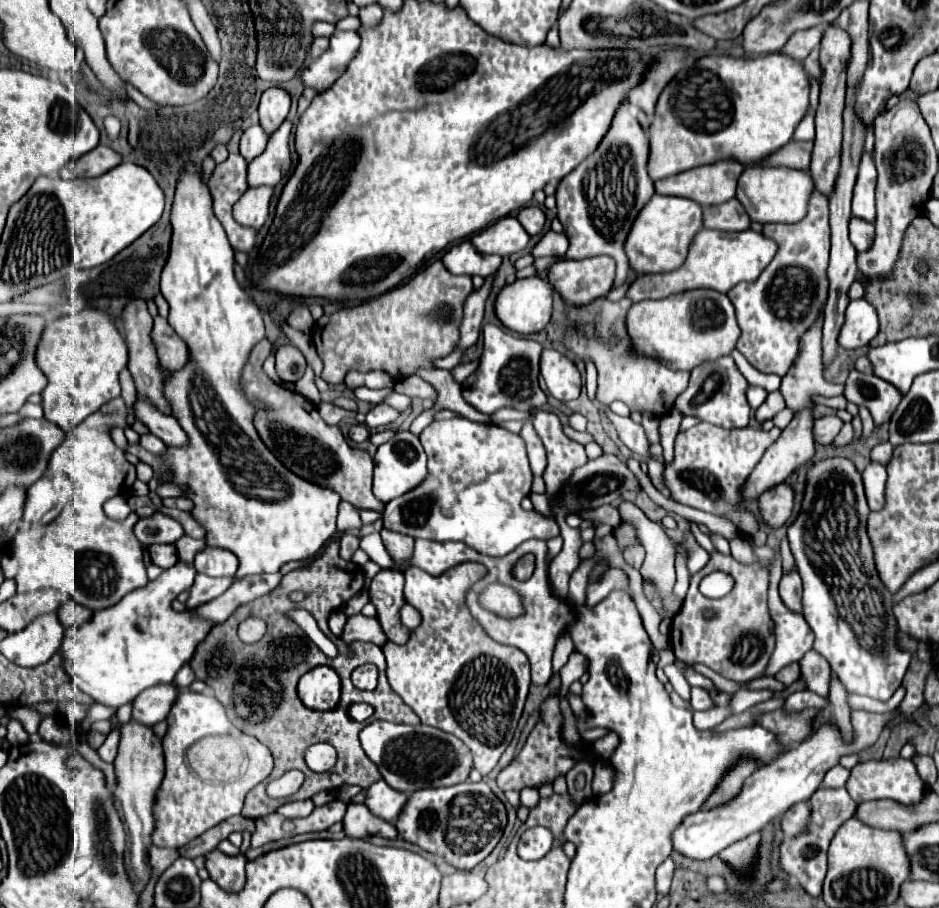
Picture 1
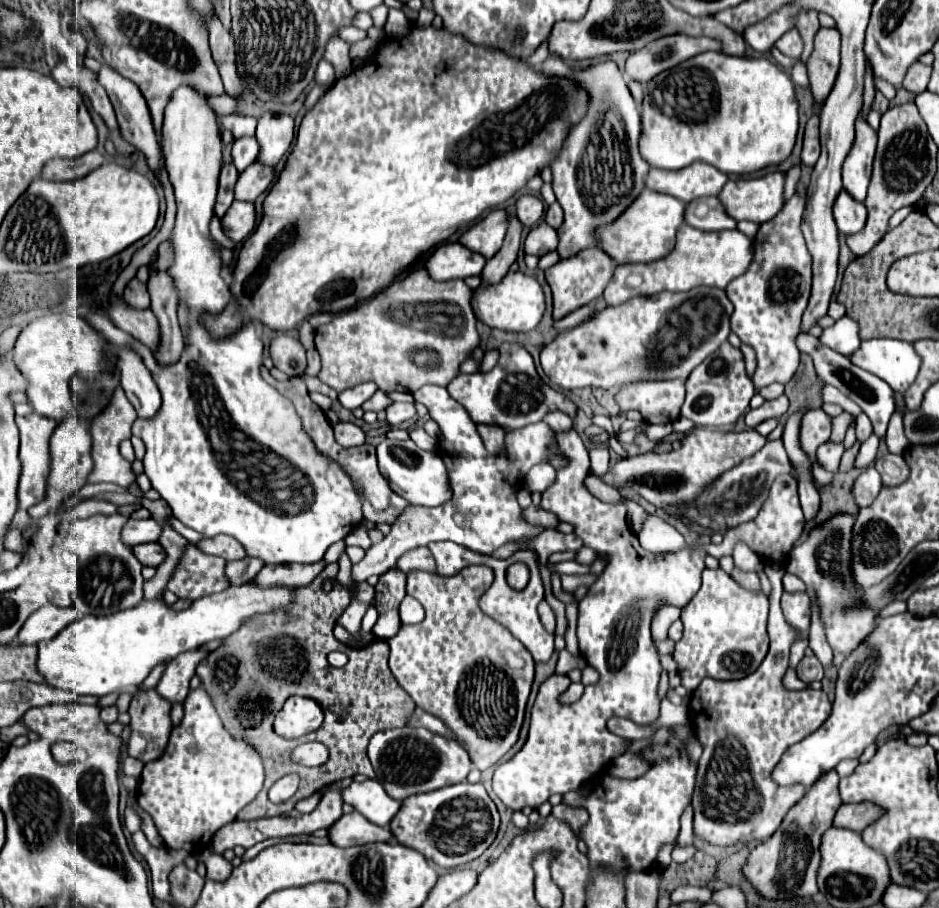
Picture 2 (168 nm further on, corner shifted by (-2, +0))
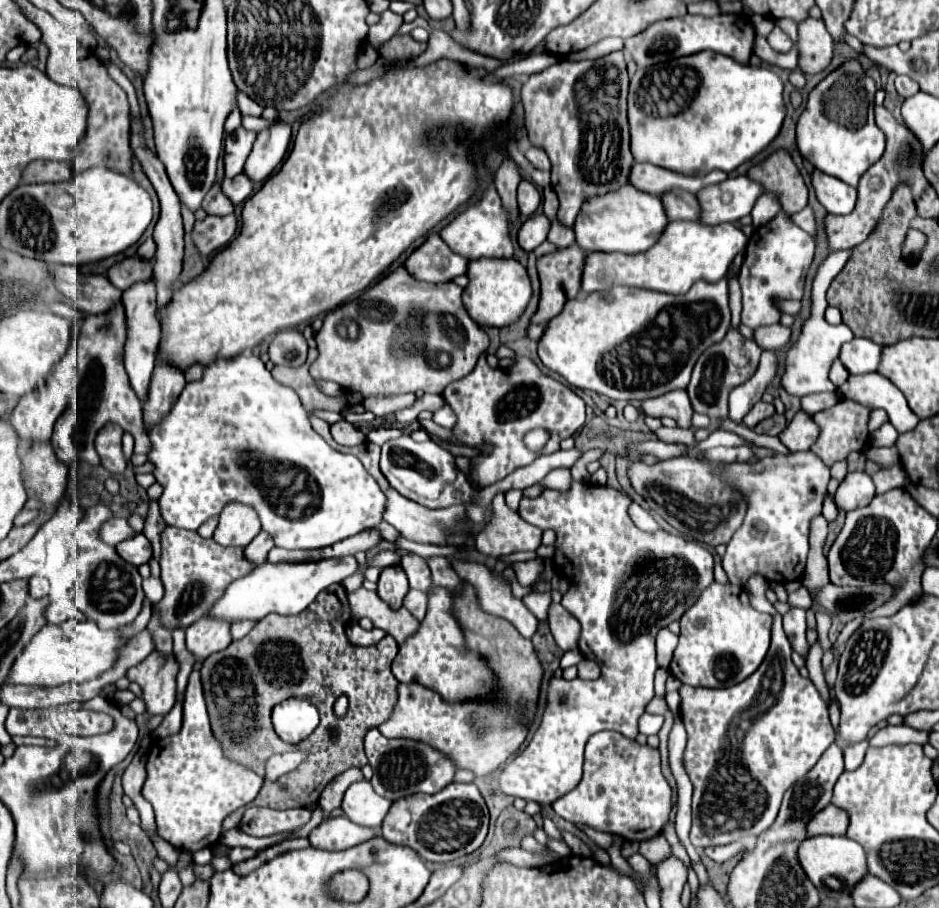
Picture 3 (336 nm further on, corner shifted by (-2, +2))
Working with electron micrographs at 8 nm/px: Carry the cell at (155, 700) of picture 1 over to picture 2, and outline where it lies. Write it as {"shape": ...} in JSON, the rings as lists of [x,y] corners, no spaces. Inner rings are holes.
{"shape":[[[195,649],[187,651],[187,655],[179,655],[179,659],[173,659],[165,667],[155,691],[169,703],[183,703],[189,693],[189,681],[195,675],[195,667],[205,655],[207,653],[203,653],[201,649]]]}

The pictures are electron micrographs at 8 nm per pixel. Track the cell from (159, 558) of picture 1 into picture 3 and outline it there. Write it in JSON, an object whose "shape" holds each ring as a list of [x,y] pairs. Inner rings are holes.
{"shape":[[[143,533],[133,535],[131,539],[121,541],[121,543],[115,547],[115,551],[119,553],[121,559],[125,559],[127,563],[131,563],[131,565],[135,565],[135,567],[147,563],[147,561],[151,559],[151,555],[153,555],[151,543],[147,541],[147,537],[145,537]]]}

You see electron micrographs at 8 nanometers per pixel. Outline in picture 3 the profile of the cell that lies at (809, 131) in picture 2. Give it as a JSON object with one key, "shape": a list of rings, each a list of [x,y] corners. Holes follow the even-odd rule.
{"shape":[[[849,57],[809,93],[805,111],[797,121],[797,147],[801,155],[811,161],[813,167],[853,187],[857,187],[861,173],[867,171],[885,149],[885,135],[873,121],[875,91],[873,77],[857,59]],[[839,121],[847,121],[847,125]]]}

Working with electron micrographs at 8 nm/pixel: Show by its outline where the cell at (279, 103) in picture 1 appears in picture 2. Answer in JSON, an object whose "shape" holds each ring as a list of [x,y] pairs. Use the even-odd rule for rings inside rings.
{"shape":[[[265,113],[257,123],[257,141],[259,141],[259,161],[277,165],[281,157],[289,151],[295,137],[293,119],[285,113]]]}

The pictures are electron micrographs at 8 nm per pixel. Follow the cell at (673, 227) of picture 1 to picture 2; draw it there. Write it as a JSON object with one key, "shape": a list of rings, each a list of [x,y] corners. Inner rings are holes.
{"shape":[[[647,189],[623,213],[623,219],[617,219],[617,223],[611,223],[611,227],[603,227],[603,231],[599,231],[601,247],[615,259],[615,263],[651,263],[663,259],[675,247],[677,229],[685,223],[685,209],[687,203]]]}

